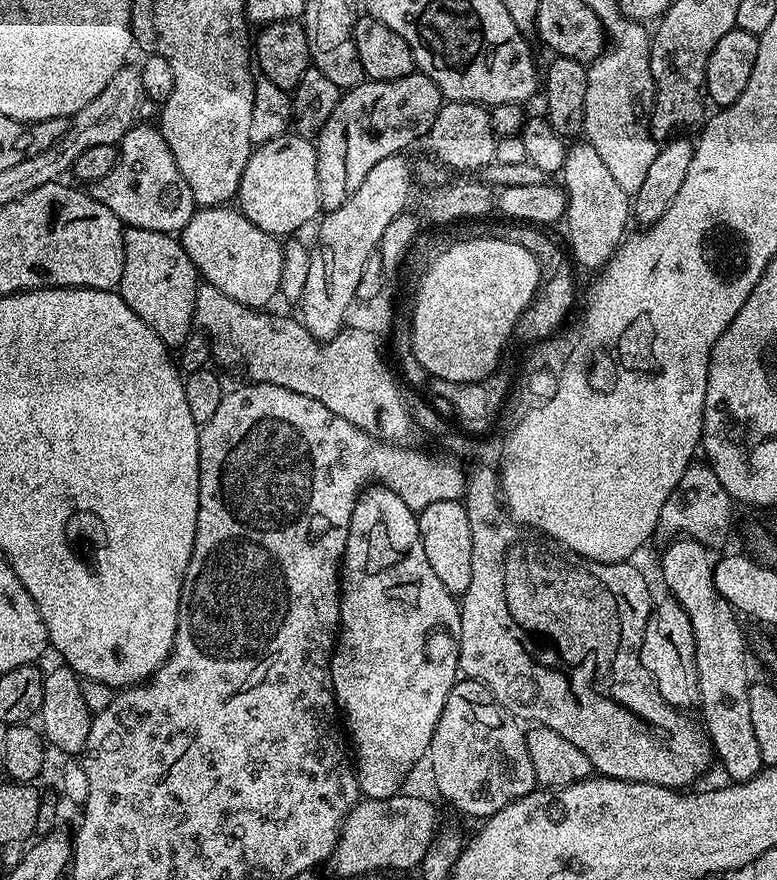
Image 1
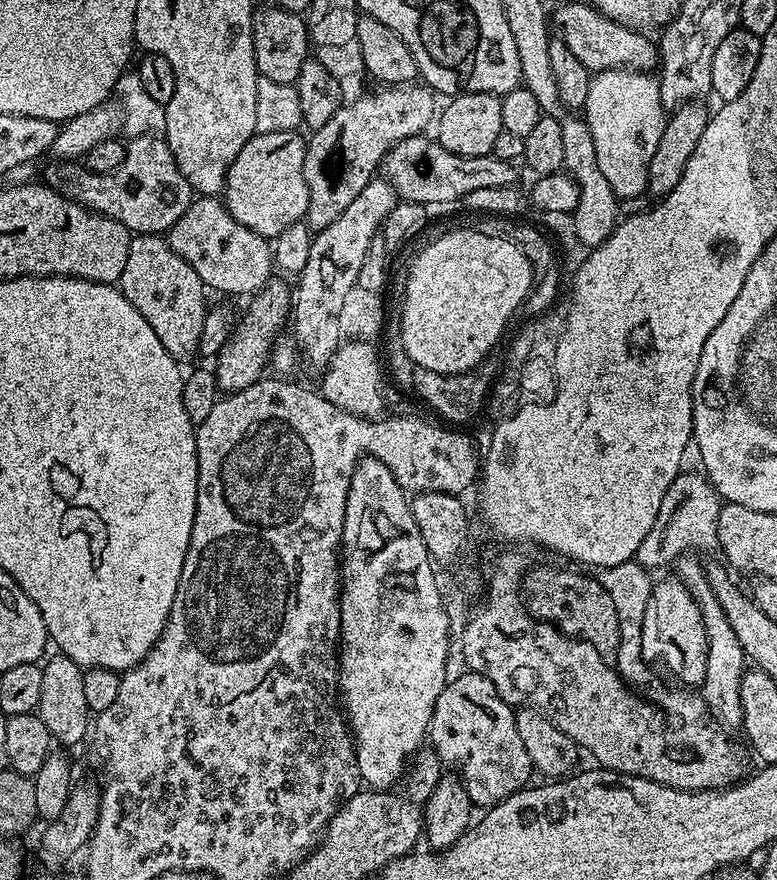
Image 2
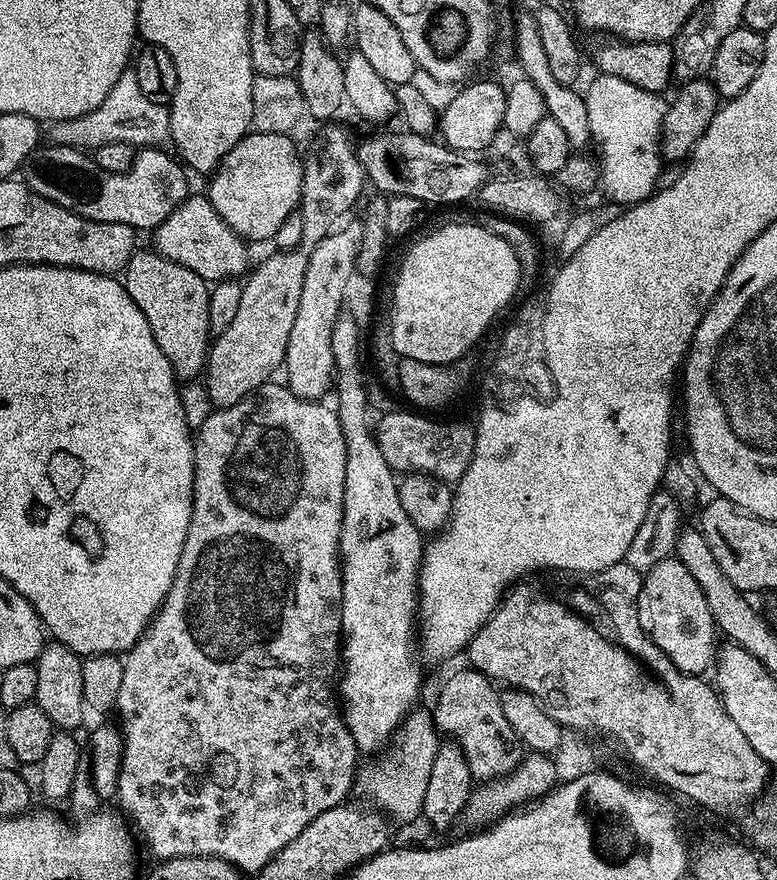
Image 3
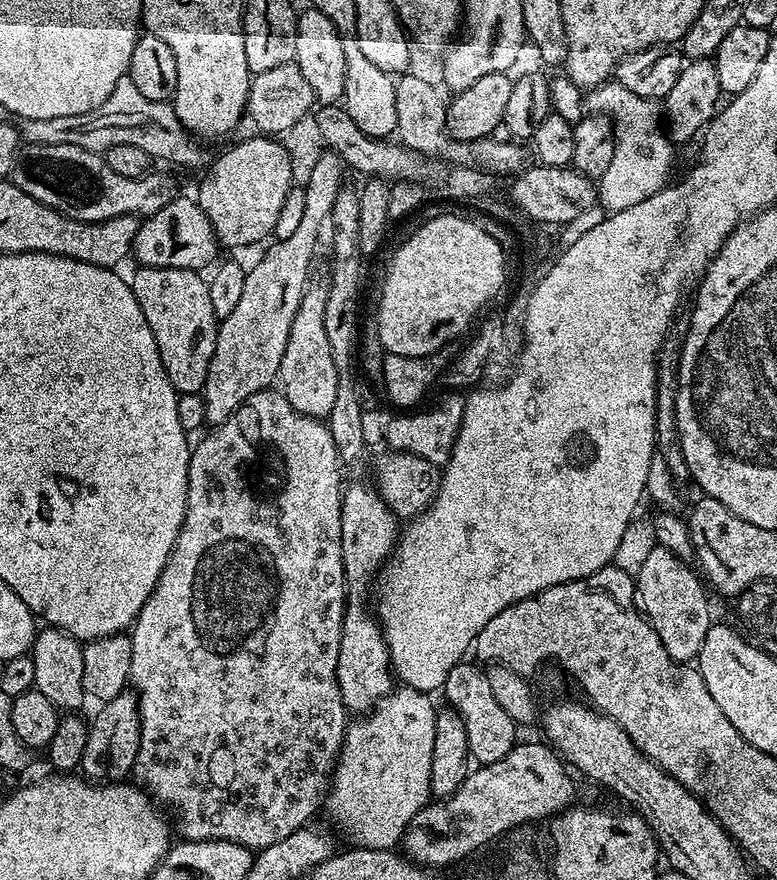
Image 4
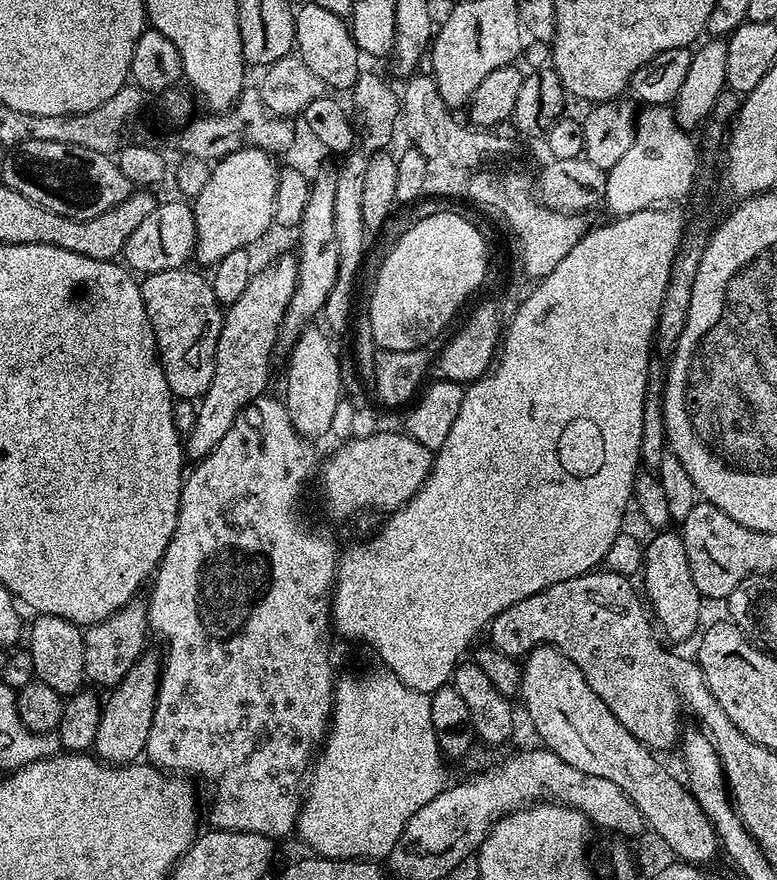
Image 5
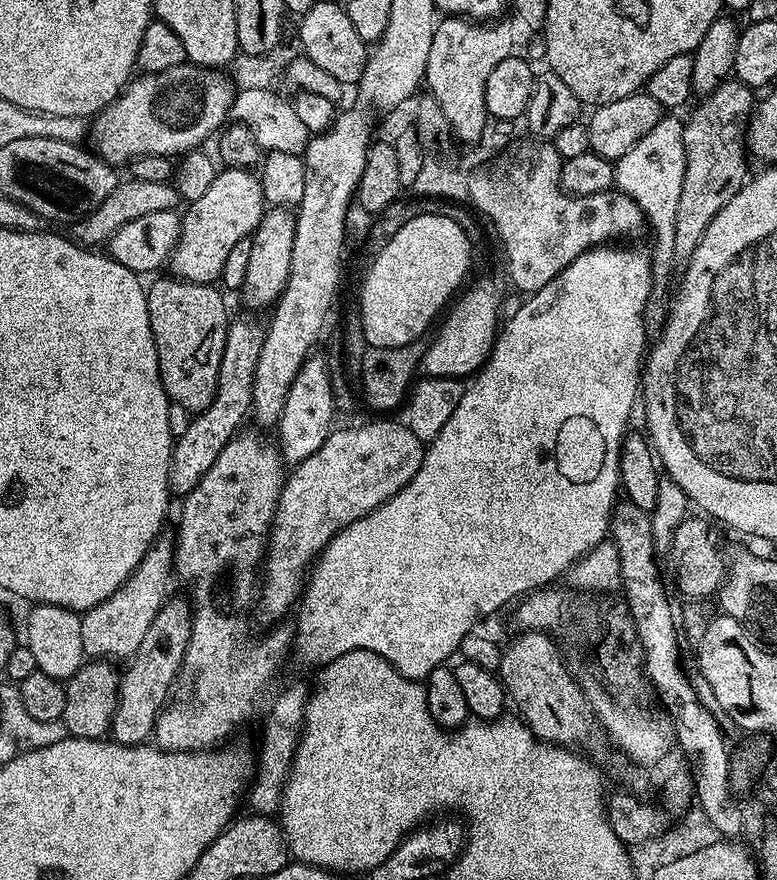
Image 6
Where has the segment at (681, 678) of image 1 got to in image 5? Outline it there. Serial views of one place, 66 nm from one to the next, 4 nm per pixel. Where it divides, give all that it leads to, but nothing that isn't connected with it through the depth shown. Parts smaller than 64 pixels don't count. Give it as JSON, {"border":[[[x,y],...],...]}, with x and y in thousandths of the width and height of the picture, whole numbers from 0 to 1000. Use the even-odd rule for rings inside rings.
{"border":[[[849,602],[826,627],[829,650],[829,677],[838,691],[843,706],[851,709],[858,723],[867,727],[883,727],[896,716],[903,693],[903,678],[893,666],[887,639],[882,632],[882,618],[874,603]],[[840,691],[840,692],[839,692]]]}

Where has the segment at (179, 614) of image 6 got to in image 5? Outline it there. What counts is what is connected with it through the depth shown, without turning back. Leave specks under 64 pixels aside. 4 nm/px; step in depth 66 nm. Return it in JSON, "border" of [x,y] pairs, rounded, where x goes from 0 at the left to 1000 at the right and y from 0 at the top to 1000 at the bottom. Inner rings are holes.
{"border":[[[196,739],[187,740],[180,749],[162,761],[162,770],[138,788],[129,807],[124,826],[121,855],[135,868],[167,868],[187,858],[185,849],[193,839],[193,820],[198,820],[198,802],[203,793],[208,750]]]}

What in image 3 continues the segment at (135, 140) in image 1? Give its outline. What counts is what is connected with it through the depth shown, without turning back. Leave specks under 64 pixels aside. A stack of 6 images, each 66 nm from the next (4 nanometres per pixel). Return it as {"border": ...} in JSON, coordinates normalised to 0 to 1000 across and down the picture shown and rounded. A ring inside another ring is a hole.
{"border":[[[67,164],[36,176],[28,188],[28,203],[44,220],[54,220],[54,225],[112,250],[157,252],[176,261],[199,261],[245,222],[236,194],[233,183],[225,176],[215,177],[207,167],[181,167],[167,193],[142,198],[124,188],[112,172]]]}

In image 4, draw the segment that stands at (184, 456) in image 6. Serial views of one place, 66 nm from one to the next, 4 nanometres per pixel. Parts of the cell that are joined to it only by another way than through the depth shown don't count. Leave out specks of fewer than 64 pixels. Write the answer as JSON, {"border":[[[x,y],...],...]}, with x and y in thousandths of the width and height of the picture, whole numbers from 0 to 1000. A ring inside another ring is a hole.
{"border":[[[423,170],[413,174],[404,193],[400,194],[396,209],[390,210],[394,234],[384,261],[378,261],[373,270],[355,273],[344,278],[346,282],[341,284],[340,292],[329,301],[319,305],[317,325],[311,330],[311,339],[306,348],[301,348],[300,355],[282,365],[283,374],[275,393],[275,407],[270,407],[270,420],[265,425],[260,447],[265,461],[265,478],[269,483],[277,484],[291,480],[291,475],[296,475],[296,470],[306,466],[311,457],[317,457],[317,452],[349,442],[353,433],[359,428],[360,413],[363,402],[368,398],[373,370],[378,370],[378,357],[384,357],[384,348],[399,323],[396,303],[407,291],[407,276],[412,273],[412,263],[426,251],[431,226],[435,225],[438,215],[445,209],[443,195],[445,197],[445,188],[435,175]]]}

